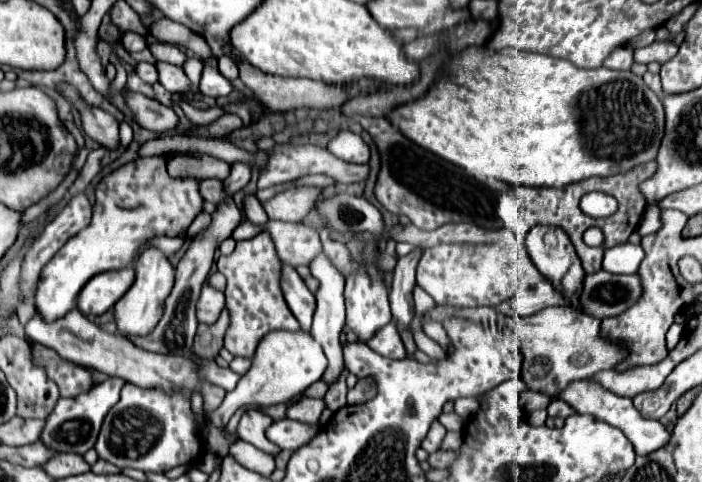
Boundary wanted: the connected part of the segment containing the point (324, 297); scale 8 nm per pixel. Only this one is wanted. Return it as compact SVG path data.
M323 251L315 255L315 259L309 263L309 269L311 269L311 275L319 281L319 289L315 291L317 309L315 309L311 331L313 331L313 337L321 343L321 347L325 351L325 357L329 361L329 367L323 375L323 379L327 383L333 383L333 381L337 381L337 377L343 369L343 349L341 349L341 343L339 343L339 335L341 335L341 329L345 325L345 301L343 301L345 277L341 275L341 271L333 265L333 261Z

